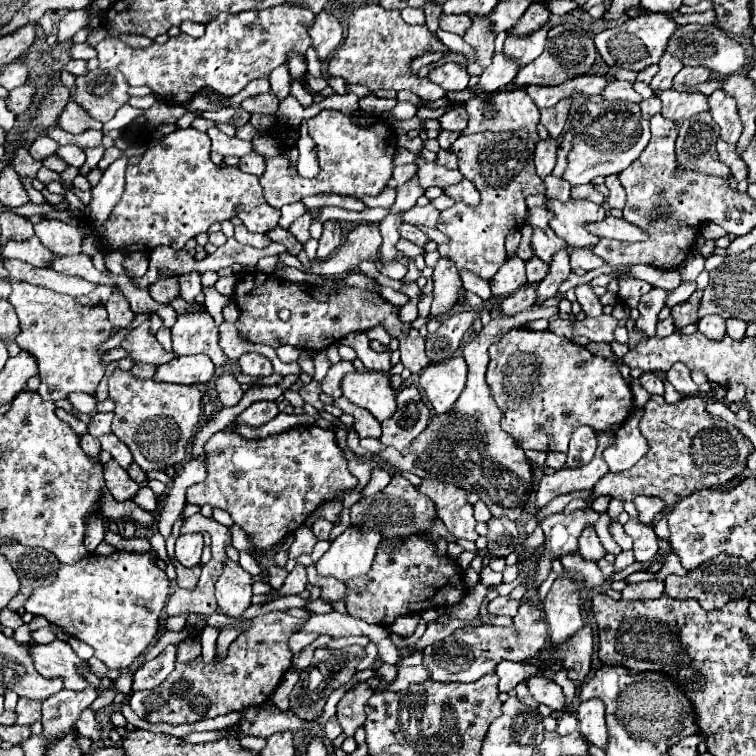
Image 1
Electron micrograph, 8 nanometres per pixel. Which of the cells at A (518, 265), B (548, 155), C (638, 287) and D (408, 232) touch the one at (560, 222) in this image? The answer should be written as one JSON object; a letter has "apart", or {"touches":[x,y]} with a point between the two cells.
{"A":"apart","B":"apart","C":"apart","D":"apart"}

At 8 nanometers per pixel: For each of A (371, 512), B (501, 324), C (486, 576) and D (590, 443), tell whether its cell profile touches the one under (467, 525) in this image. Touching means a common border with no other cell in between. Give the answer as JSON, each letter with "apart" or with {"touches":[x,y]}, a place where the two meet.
{"A":{"touches":[429,498]},"B":{"touches":[446,483]},"C":"apart","D":"apart"}

